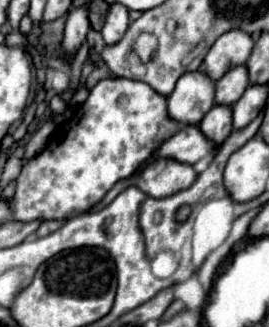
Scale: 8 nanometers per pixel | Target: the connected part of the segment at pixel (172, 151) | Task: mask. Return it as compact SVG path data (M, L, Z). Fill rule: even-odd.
M187 125L171 139L167 139L151 159L159 155L159 157L169 157L181 163L195 165L197 161L201 161L207 155L213 155L215 151L217 151L215 141L207 139L197 125Z

